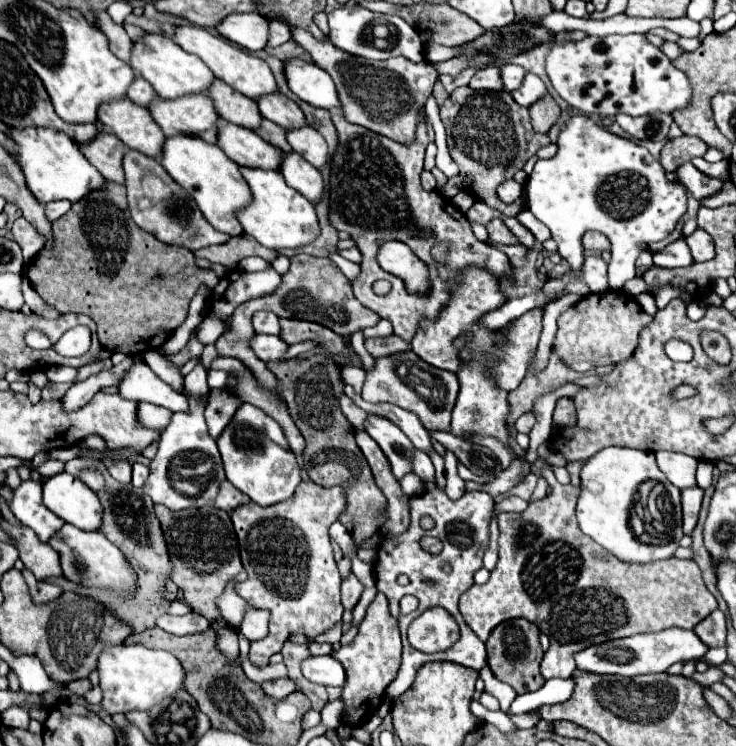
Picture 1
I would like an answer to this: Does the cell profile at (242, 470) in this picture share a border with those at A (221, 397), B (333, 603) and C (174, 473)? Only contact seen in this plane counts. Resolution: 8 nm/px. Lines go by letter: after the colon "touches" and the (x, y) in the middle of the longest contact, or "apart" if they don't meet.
A: touches (229, 419)
B: touches (278, 502)
C: touches (221, 460)

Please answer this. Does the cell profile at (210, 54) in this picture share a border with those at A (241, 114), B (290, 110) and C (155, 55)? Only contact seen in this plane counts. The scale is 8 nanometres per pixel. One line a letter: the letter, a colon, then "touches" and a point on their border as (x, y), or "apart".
A: touches (235, 89)
B: touches (267, 94)
C: touches (196, 55)

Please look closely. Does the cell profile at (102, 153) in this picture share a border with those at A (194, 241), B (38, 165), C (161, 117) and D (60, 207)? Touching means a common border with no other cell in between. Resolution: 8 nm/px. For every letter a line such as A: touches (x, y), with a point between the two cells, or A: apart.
A: touches (123, 166)
B: touches (92, 164)
C: apart
D: apart

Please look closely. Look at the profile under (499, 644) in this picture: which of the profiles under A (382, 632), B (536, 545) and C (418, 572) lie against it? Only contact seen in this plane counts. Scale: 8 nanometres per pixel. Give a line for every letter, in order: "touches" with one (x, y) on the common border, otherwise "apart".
A: apart
B: touches (511, 619)
C: touches (486, 652)

